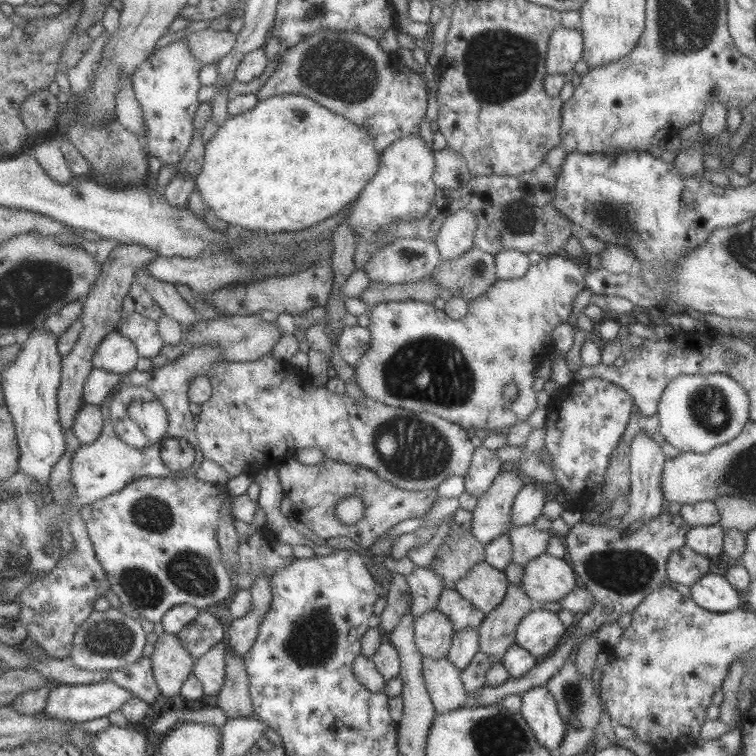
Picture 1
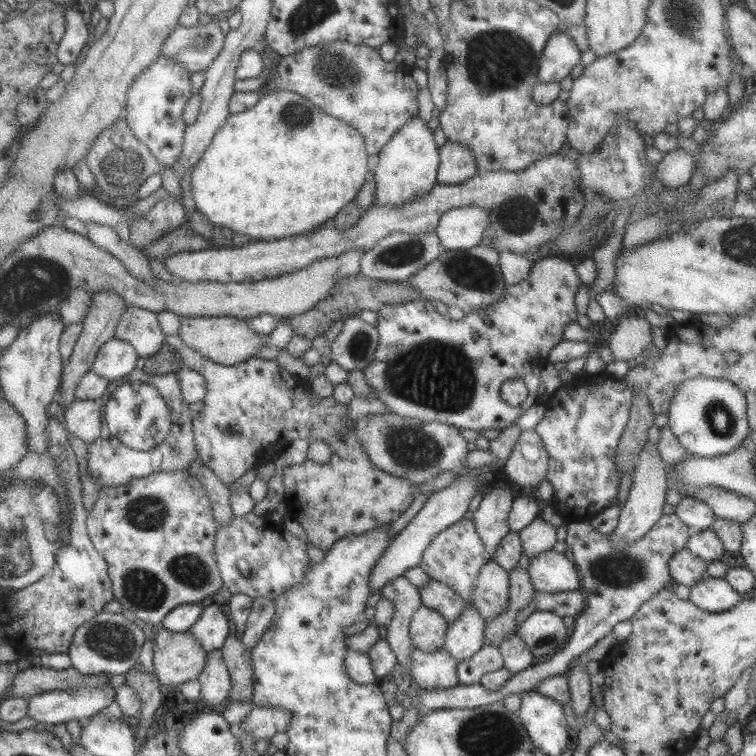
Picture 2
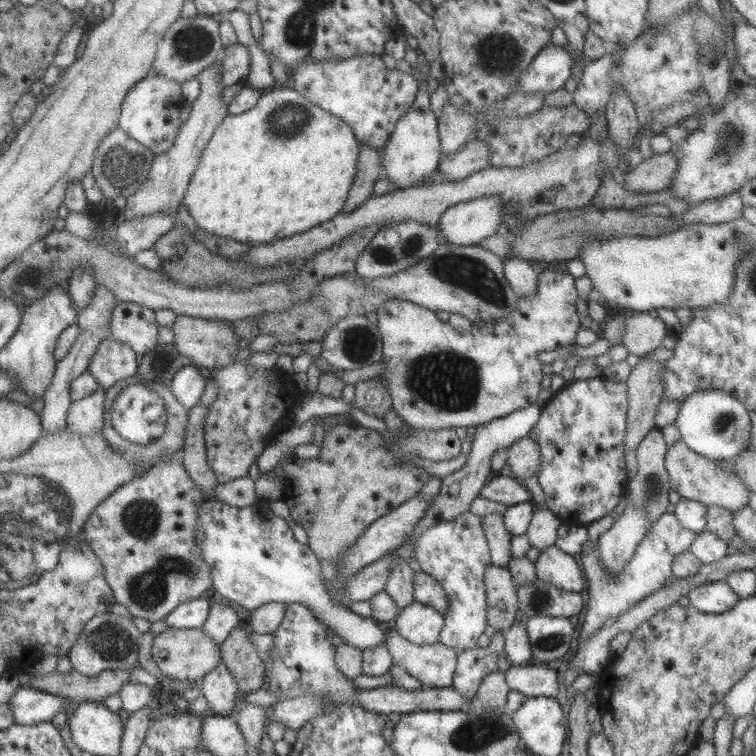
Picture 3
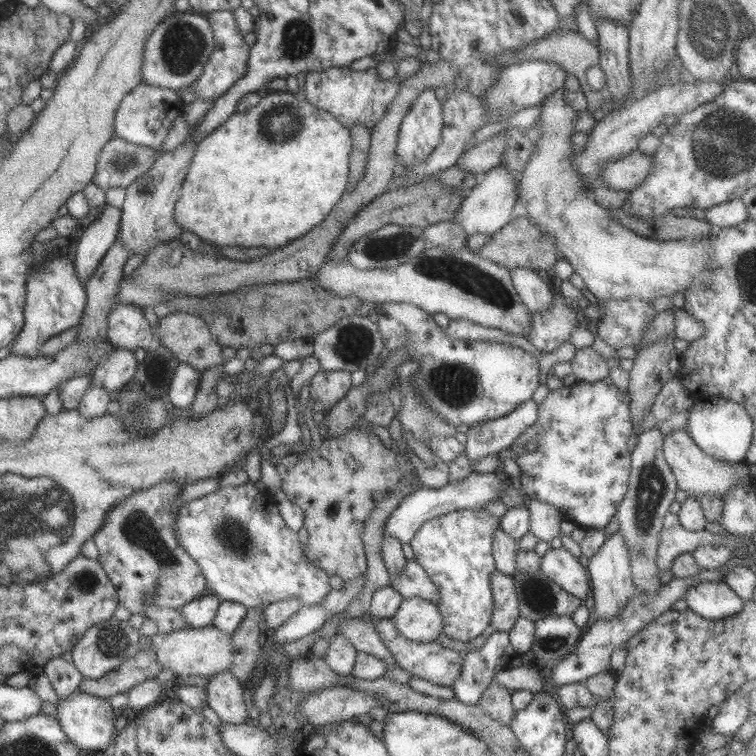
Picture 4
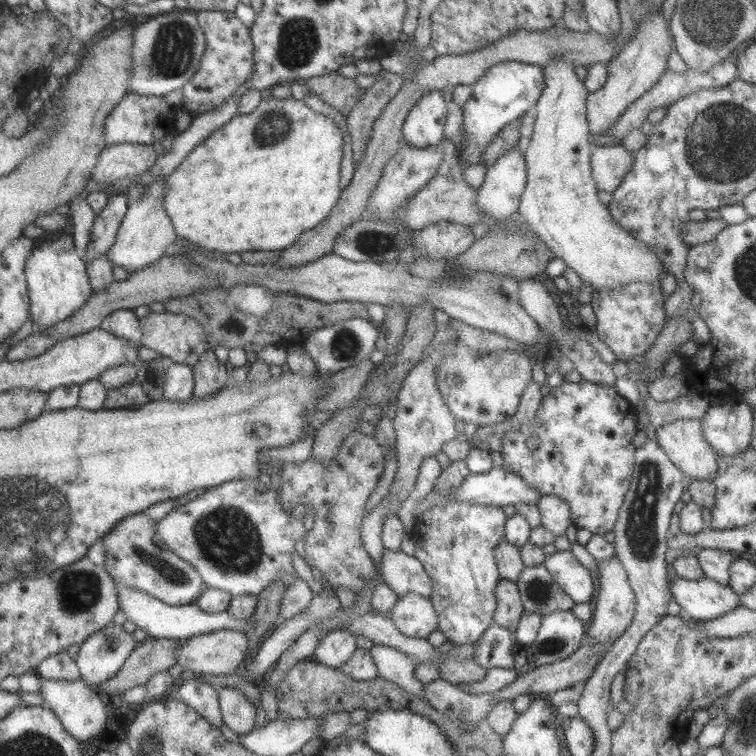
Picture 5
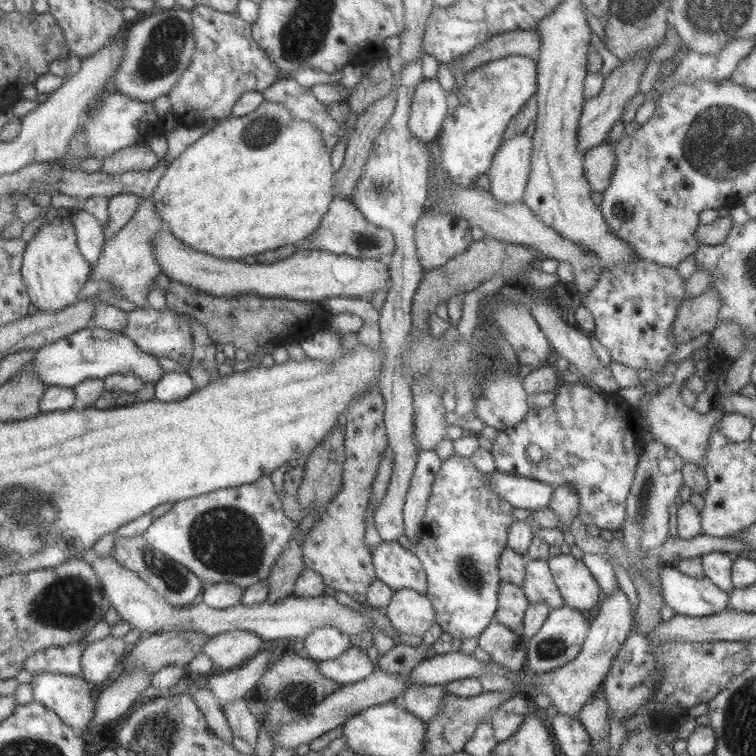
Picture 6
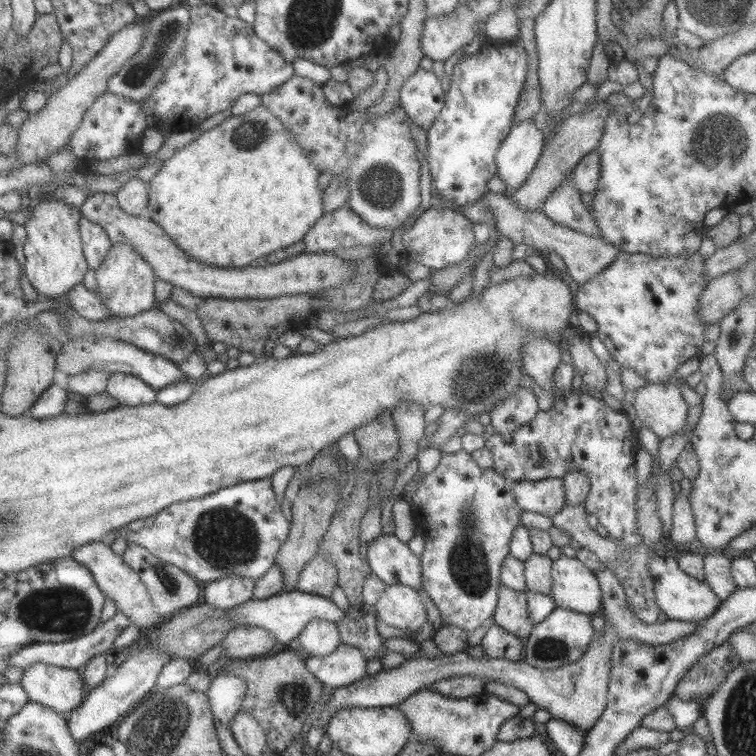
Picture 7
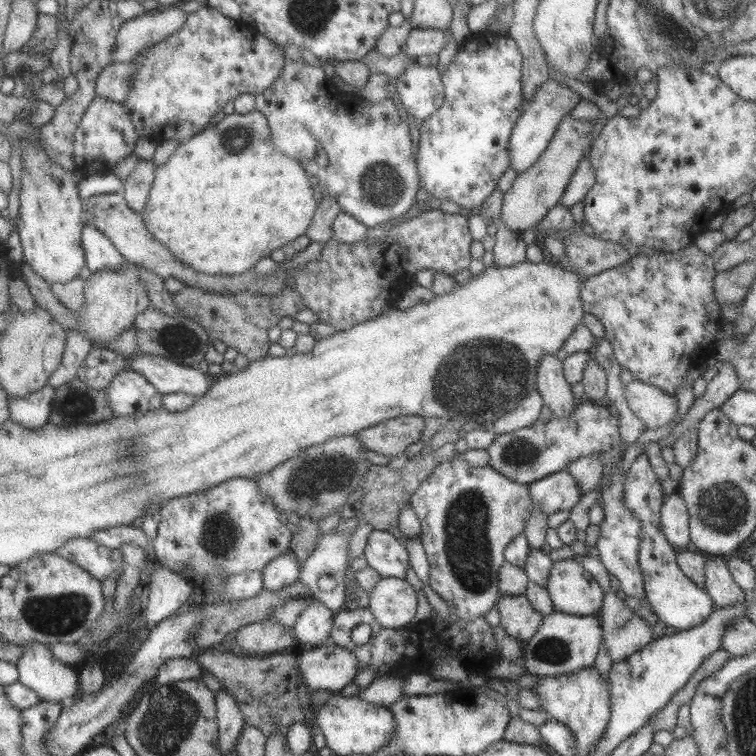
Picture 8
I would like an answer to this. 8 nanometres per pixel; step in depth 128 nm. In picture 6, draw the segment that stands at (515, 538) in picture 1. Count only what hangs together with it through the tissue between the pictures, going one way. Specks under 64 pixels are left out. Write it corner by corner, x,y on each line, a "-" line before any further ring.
568,484
556,487
548,507
550,507
556,515
560,516
560,521
562,521
560,531
564,533
564,541
568,543
570,547
575,545
575,538
570,534
568,525
572,523
572,519
578,515
580,510
580,496
578,496
578,491

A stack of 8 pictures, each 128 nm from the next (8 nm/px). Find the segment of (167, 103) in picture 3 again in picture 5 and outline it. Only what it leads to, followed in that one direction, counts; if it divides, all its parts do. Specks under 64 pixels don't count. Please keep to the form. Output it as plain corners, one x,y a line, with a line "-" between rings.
129,92
106,118
104,139
108,145
122,142
152,145
168,135
169,129
175,125
178,112
179,108
168,105
164,97
148,97

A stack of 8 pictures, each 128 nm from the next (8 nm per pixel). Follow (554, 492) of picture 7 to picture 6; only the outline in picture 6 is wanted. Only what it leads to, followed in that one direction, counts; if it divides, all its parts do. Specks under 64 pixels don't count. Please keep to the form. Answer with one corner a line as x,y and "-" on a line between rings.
496,470
490,474
486,485
498,493
500,499
508,501
513,507
529,511
548,508
555,488
550,484

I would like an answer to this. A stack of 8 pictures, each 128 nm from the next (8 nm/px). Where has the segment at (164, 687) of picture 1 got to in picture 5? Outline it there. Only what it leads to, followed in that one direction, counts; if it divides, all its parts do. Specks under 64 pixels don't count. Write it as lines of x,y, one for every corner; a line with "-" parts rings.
220,630
202,634
190,639
181,640
181,646
175,653
177,654
174,664
182,666
184,670
192,670
195,673
216,675
218,678
224,674
232,674
238,666
243,665
249,649
249,637
244,631

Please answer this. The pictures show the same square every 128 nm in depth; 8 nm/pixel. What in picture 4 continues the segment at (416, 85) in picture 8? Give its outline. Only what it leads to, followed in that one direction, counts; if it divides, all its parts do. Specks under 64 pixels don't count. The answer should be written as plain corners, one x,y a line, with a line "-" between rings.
434,89
425,90
400,126
397,147
400,167
426,160
442,142
443,129
443,102
436,98

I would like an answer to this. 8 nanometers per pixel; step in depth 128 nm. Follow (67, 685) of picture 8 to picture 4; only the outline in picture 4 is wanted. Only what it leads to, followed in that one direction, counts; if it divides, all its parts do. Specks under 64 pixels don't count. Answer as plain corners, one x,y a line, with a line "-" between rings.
78,690
74,695
66,699
57,700
58,721
68,739
80,750
91,750
91,752
104,752
114,744
112,735
114,734
114,723
118,712
114,711
109,700
92,696

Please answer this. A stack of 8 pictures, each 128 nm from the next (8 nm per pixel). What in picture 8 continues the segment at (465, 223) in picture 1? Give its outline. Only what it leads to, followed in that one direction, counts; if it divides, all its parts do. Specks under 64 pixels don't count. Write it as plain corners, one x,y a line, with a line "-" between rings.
549,77
542,87
535,92
531,102
525,106
524,113
516,122
509,144
511,169
517,174
528,171
546,151
563,119
580,103
581,96
566,85
559,84

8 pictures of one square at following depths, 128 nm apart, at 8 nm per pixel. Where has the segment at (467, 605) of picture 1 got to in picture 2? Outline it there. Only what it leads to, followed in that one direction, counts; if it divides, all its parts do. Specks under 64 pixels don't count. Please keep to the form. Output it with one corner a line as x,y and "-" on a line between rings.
430,579
427,584
419,588
421,602
424,607
432,608
444,616
450,624
462,615
467,603
452,591
452,588
438,580

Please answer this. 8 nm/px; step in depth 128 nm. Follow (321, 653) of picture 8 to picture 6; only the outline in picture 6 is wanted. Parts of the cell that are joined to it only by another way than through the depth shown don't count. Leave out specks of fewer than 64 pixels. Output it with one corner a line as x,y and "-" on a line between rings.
353,645
338,658
317,661
317,664
326,678
342,685
360,682
377,670
366,650

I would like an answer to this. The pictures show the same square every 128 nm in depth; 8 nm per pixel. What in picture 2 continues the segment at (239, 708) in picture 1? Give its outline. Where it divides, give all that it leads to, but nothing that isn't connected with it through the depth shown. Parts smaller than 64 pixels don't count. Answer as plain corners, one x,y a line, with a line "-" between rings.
235,635
229,636
221,652
232,679
228,703
252,701
254,687
252,686
251,650
245,648
241,636

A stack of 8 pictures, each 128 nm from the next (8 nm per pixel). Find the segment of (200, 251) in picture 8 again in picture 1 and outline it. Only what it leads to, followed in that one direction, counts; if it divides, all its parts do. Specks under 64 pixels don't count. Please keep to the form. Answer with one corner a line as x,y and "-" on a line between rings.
292,94
272,96
259,101
251,110
232,116
231,119
224,122
216,135
205,143
205,149
204,166
196,177
196,189
202,194
202,200
206,202
207,206
210,206
219,220
224,220
229,225
240,226
248,231
268,232
268,234
303,231
338,214
346,204
352,203
360,196
366,184
379,170
380,163
380,154
375,150
374,139
366,130
356,127
346,118
327,110
306,96

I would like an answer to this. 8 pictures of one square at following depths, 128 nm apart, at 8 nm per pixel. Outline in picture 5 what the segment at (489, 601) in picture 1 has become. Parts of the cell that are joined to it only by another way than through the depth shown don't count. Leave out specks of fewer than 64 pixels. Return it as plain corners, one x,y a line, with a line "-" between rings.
501,578
495,588
495,596
497,610
493,621
503,628
516,632
521,617
525,614
517,584

